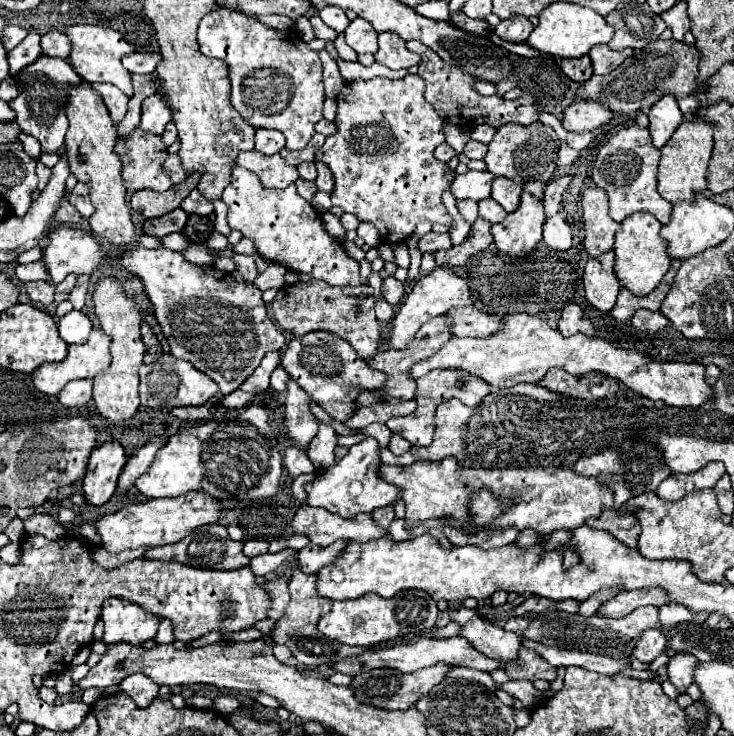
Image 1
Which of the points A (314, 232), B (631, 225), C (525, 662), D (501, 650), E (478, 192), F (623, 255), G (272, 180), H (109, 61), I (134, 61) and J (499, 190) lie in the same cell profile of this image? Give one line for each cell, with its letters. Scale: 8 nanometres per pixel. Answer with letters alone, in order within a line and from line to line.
A
B F
C
D
E
G
H
I
J

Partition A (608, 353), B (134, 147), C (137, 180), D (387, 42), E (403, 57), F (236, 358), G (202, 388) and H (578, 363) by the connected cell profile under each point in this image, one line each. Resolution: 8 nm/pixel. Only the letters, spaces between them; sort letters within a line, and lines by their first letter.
A H
B C
D E
F
G

